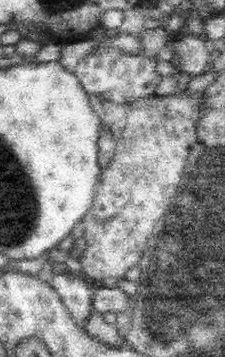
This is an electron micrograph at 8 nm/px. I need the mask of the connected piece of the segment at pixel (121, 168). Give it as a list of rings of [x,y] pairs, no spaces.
[[[88,92],[91,107],[105,118],[116,137],[116,148],[110,159],[108,168],[102,170],[101,183],[92,207],[82,220],[85,229],[84,238],[89,242],[83,257],[80,257],[82,273],[89,279],[121,278],[130,276],[130,268],[138,265],[150,238],[154,235],[155,226],[175,197],[177,185],[187,166],[187,158],[192,152],[196,135],[192,124],[198,118],[196,113],[197,96],[182,94],[160,96],[150,94],[140,98],[124,98],[112,100],[104,98],[97,92]]]

